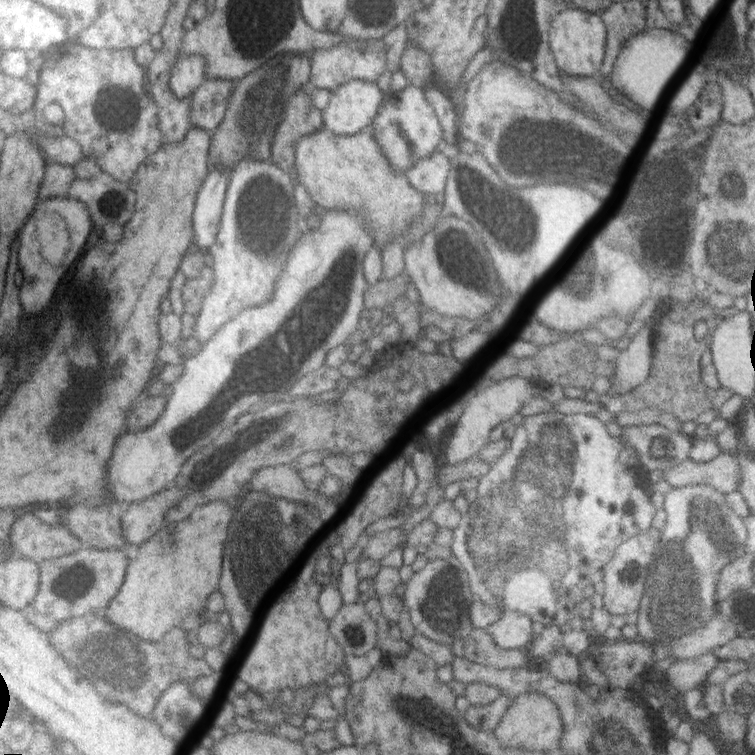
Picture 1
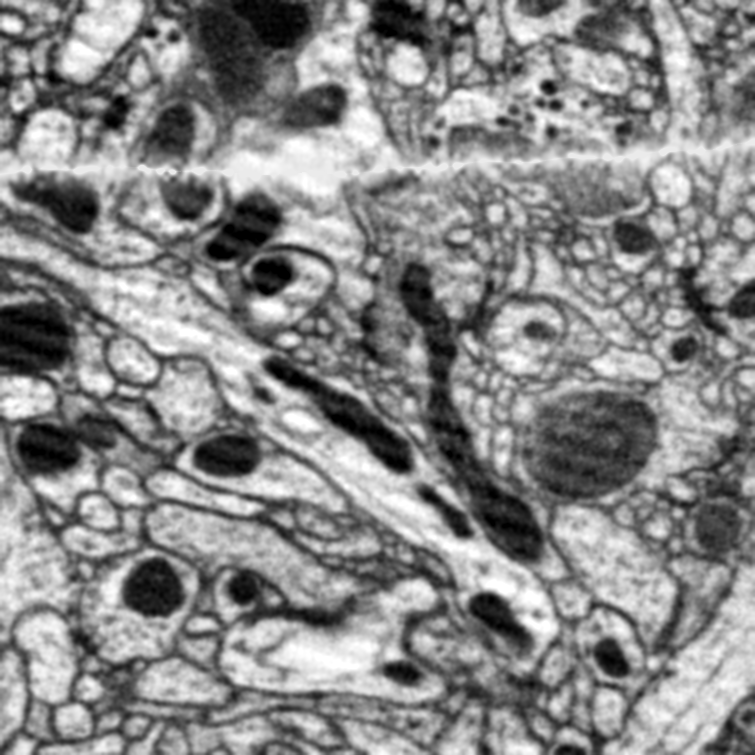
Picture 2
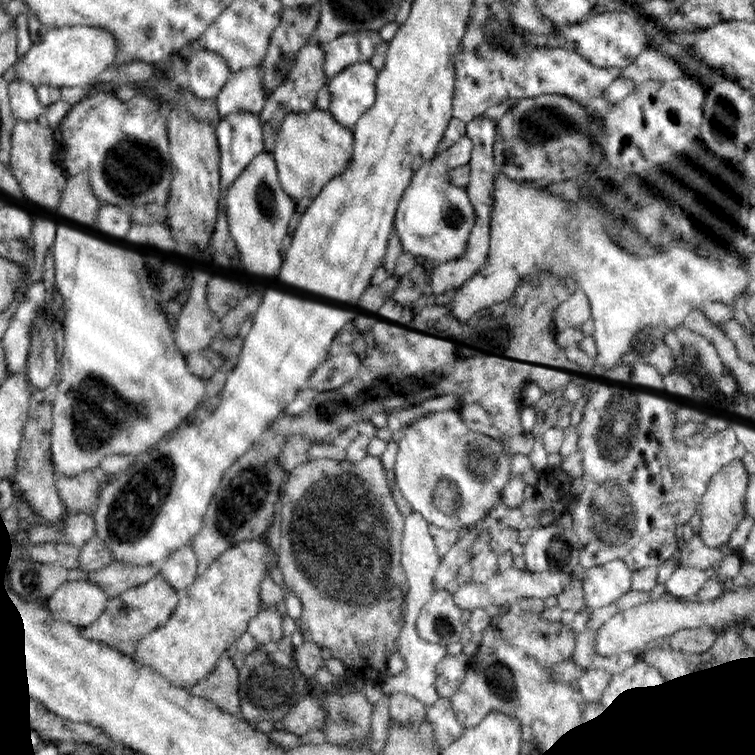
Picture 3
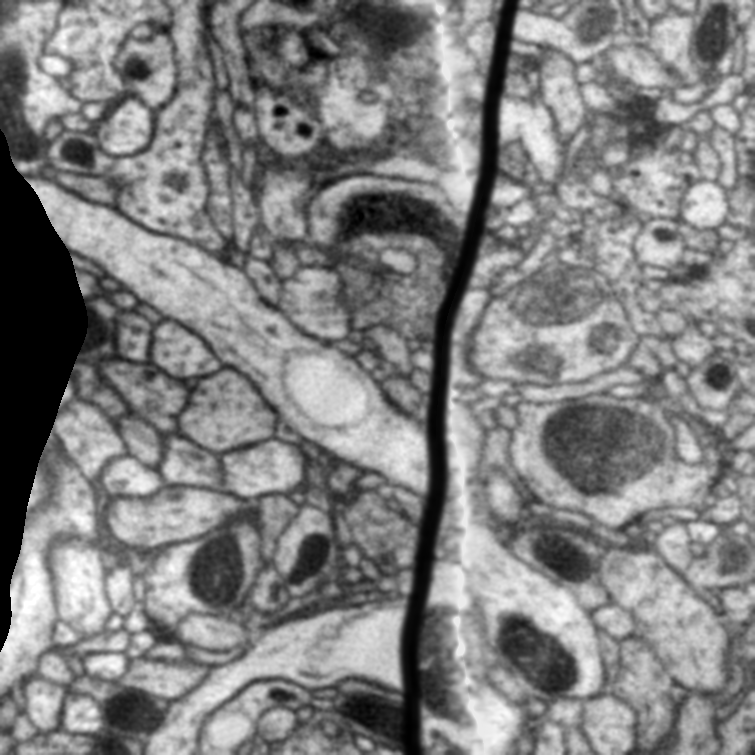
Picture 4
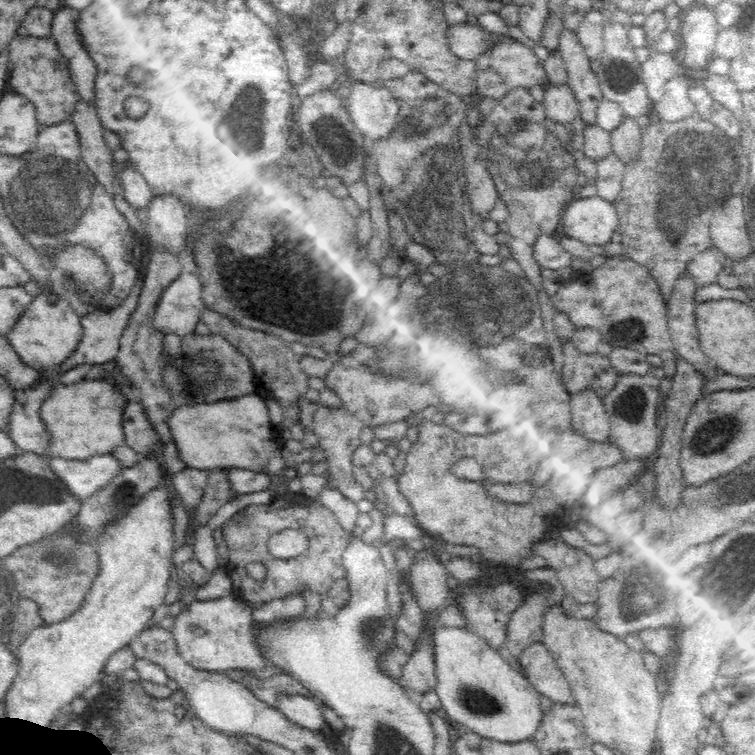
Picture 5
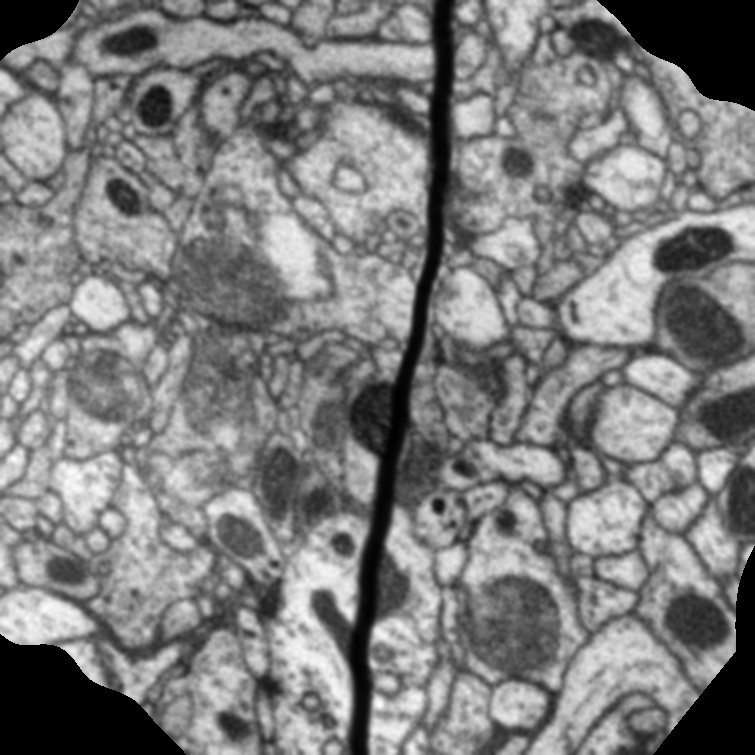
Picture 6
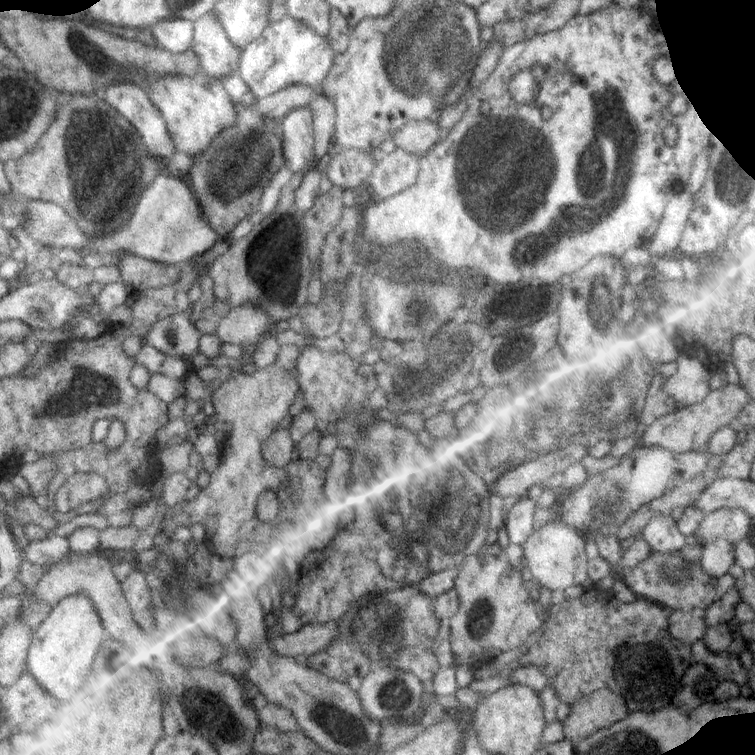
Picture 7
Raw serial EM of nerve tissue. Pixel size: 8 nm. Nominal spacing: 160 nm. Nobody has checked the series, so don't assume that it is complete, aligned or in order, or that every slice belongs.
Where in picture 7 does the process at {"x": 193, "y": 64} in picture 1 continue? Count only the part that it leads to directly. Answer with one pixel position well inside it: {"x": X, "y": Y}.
{"x": 175, "y": 35}

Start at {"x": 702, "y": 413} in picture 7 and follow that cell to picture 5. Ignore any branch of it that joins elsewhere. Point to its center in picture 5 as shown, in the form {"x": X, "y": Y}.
{"x": 507, "y": 65}

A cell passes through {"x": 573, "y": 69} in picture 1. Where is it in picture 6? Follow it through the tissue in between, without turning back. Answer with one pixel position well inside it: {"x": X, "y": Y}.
{"x": 516, "y": 705}

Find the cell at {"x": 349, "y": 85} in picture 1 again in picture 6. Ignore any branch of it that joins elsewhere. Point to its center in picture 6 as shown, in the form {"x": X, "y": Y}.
{"x": 606, "y": 522}

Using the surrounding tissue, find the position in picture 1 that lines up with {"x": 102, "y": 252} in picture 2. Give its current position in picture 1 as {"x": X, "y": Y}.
{"x": 460, "y": 65}

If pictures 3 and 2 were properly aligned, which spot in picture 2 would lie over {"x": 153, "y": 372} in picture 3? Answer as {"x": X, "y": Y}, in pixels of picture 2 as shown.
{"x": 390, "y": 609}

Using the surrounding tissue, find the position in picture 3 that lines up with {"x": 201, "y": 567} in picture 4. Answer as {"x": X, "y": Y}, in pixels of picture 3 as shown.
{"x": 143, "y": 153}

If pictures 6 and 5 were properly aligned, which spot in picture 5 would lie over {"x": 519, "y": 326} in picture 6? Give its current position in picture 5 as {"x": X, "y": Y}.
{"x": 204, "y": 454}

